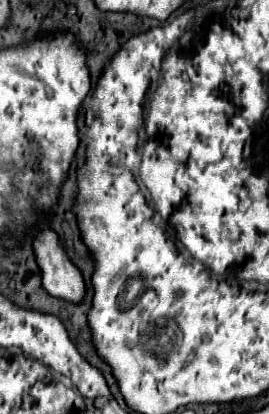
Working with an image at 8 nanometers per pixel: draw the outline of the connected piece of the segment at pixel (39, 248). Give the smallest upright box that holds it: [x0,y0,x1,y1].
[32,229,84,301]

